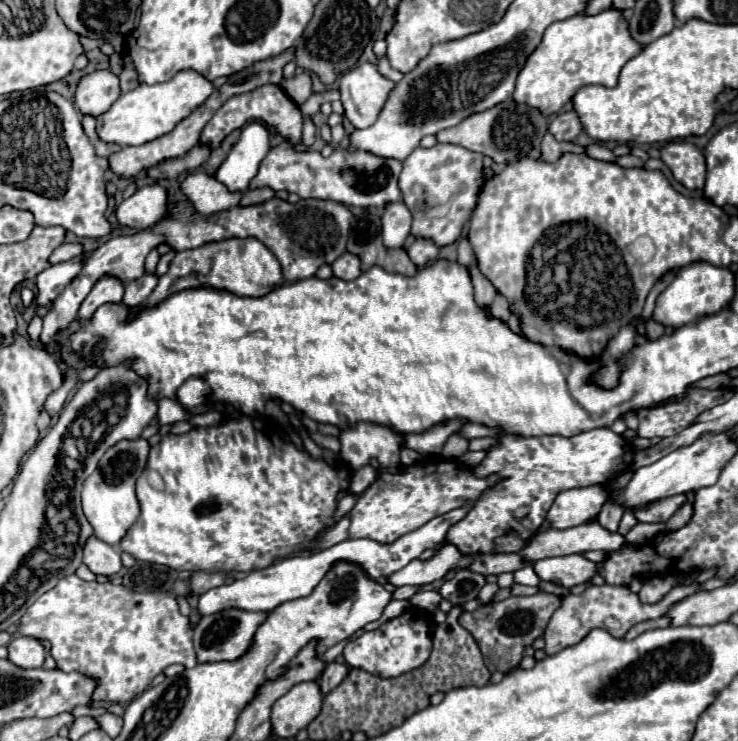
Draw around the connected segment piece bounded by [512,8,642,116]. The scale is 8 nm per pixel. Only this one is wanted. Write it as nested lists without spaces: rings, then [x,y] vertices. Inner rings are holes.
[[[616,8],[602,10],[594,16],[576,14],[568,20],[554,22],[546,28],[540,46],[528,56],[526,66],[518,74],[512,98],[538,108],[544,116],[556,114],[584,84],[616,86],[622,66],[640,54],[640,50],[642,46],[636,44],[628,32],[628,22],[622,10]]]

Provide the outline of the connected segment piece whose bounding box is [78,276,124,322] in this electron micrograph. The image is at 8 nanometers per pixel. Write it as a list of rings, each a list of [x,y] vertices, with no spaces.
[[[102,276],[80,306],[78,312],[80,322],[88,320],[94,314],[94,310],[106,302],[122,302],[122,296],[124,296],[122,280],[116,280],[114,276]]]

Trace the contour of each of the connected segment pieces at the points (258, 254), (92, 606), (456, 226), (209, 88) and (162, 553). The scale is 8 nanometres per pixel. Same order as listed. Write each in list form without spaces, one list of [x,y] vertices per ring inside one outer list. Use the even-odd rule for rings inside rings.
[[[228,238],[220,242],[208,242],[204,246],[176,252],[174,260],[170,262],[170,268],[164,276],[160,276],[158,286],[148,298],[148,306],[154,306],[168,298],[174,292],[196,288],[196,286],[212,286],[230,290],[238,296],[264,296],[272,288],[280,286],[282,280],[282,268],[276,260],[276,256],[256,238]]]
[[[76,574],[62,578],[52,590],[42,594],[20,618],[18,632],[22,636],[42,638],[50,642],[50,654],[62,672],[80,672],[96,680],[96,692],[92,702],[130,702],[140,696],[154,676],[162,674],[170,664],[196,666],[196,654],[192,646],[194,626],[190,616],[184,616],[178,608],[178,600],[168,592],[132,592],[112,582],[86,582]]]
[[[436,144],[428,150],[416,148],[404,160],[404,168],[398,180],[404,204],[410,208],[414,216],[412,234],[418,238],[428,238],[440,248],[454,244],[460,238],[462,226],[468,222],[478,202],[482,184],[484,184],[484,170],[482,170],[482,156],[478,152],[470,152],[454,144]],[[438,208],[446,208],[446,214],[442,212],[442,218],[434,212]]]
[[[182,70],[172,80],[162,84],[138,84],[134,90],[122,94],[104,116],[96,118],[96,134],[104,142],[116,142],[120,146],[140,146],[162,134],[174,130],[174,126],[184,120],[194,108],[204,104],[204,100],[214,92],[212,82],[194,70]]]
[[[240,416],[238,420],[224,420],[218,426],[210,428],[192,428],[188,434],[176,436],[176,434],[166,434],[160,444],[152,446],[150,458],[146,464],[146,470],[156,470],[162,480],[164,480],[164,490],[154,490],[148,480],[146,472],[138,478],[136,484],[136,496],[140,500],[140,518],[128,528],[124,540],[120,540],[118,548],[122,552],[132,554],[136,560],[142,562],[152,562],[152,564],[164,564],[174,570],[206,570],[206,572],[248,572],[248,570],[260,570],[266,568],[274,562],[274,558],[286,558],[292,552],[308,550],[318,534],[326,530],[326,526],[332,526],[332,514],[336,510],[336,494],[340,490],[350,488],[350,470],[348,466],[328,466],[324,460],[314,460],[306,450],[298,450],[294,444],[286,442],[282,434],[274,428],[274,424],[260,420],[260,418],[250,418],[250,416]]]

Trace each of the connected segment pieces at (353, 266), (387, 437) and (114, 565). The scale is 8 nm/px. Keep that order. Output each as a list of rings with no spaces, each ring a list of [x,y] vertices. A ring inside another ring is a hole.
[[[344,252],[344,256],[340,256],[332,262],[332,272],[342,280],[356,280],[362,274],[358,256],[354,256],[350,252]]]
[[[358,422],[356,426],[340,432],[340,444],[342,444],[342,450],[340,450],[342,460],[356,470],[366,466],[372,458],[376,458],[382,468],[390,468],[390,466],[400,464],[400,448],[404,446],[404,434],[394,432],[390,426],[380,426],[380,424],[372,424],[372,422]]]
[[[90,536],[84,546],[84,564],[94,574],[104,574],[104,576],[112,576],[112,574],[120,572],[120,568],[122,568],[118,548],[104,544],[96,536]]]

